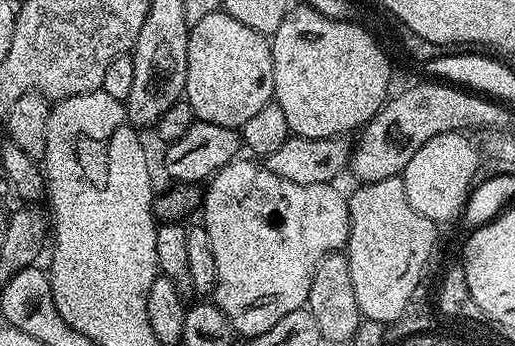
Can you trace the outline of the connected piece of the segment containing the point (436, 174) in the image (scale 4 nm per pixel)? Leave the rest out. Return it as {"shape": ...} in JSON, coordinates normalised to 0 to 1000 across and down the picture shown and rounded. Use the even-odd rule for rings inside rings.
{"shape":[[[897,379],[856,384],[831,402],[831,413],[823,413],[823,425],[792,460],[792,483],[784,483],[777,509],[792,587],[800,587],[823,633],[845,645],[887,642],[899,624],[899,604],[924,523],[920,509],[928,500],[928,431],[905,396],[911,393]]]}

